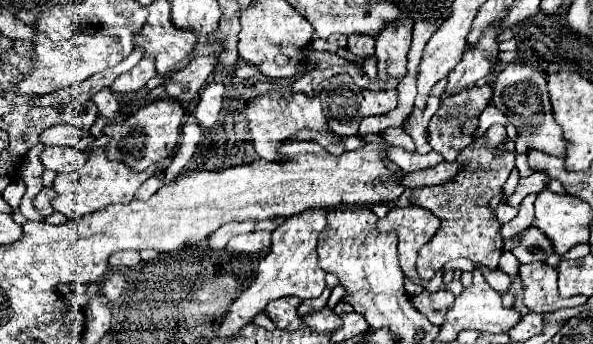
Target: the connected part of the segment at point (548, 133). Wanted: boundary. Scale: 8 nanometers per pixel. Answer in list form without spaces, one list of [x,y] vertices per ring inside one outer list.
[[[526,63],[506,65],[494,81],[494,93],[490,103],[496,109],[500,109],[508,117],[508,121],[516,127],[518,131],[516,147],[520,149],[520,153],[524,153],[526,149],[540,149],[556,157],[564,157],[564,137],[560,137],[560,127],[554,123],[552,105],[548,101],[546,91],[546,77],[540,71]]]

